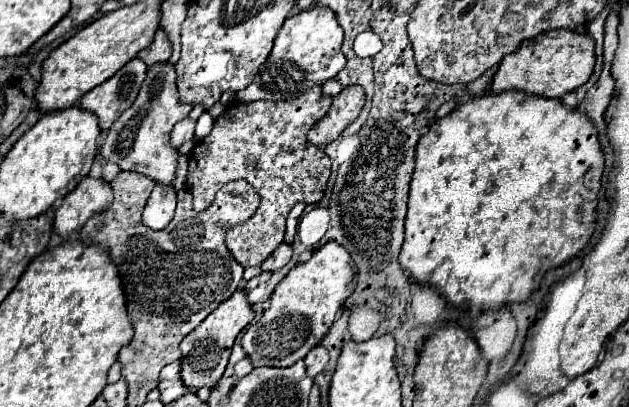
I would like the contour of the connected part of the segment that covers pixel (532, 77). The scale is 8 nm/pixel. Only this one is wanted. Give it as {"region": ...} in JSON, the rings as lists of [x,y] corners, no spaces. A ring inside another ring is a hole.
{"region":[[[568,29],[548,31],[544,35],[538,35],[534,41],[524,41],[516,53],[510,53],[500,61],[498,71],[492,79],[490,93],[498,95],[508,89],[516,89],[548,99],[560,99],[562,95],[582,87],[590,79],[592,69],[594,41],[588,35]]]}

